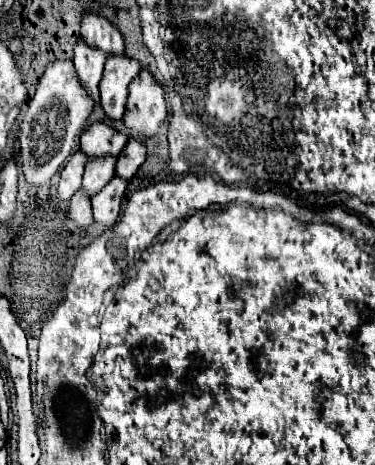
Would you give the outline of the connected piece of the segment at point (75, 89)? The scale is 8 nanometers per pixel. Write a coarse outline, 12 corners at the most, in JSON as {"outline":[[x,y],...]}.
{"outline":[[57,60],[21,124],[21,170],[49,182],[95,102]]}

